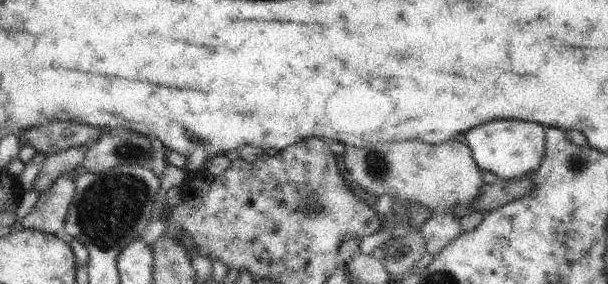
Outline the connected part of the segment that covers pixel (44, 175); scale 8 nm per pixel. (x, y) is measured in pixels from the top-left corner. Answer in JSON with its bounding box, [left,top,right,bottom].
[32,145,88,192]

